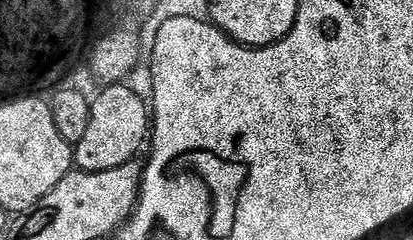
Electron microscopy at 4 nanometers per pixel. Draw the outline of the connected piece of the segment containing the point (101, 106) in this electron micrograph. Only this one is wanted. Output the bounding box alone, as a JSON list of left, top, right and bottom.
[74,83,150,173]

